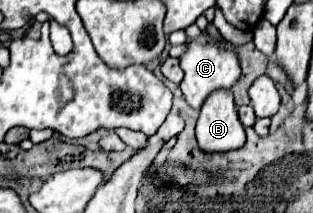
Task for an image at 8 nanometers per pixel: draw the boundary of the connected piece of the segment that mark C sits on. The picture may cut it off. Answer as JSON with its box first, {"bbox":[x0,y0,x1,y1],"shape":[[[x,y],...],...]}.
{"bbox":[181,41,241,111],"shape":[[[189,41],[189,49],[181,55],[181,69],[185,71],[185,77],[181,81],[181,91],[187,99],[187,103],[199,111],[203,101],[217,89],[231,89],[239,77],[241,77],[241,67],[237,61],[237,55],[233,51],[221,51],[211,43],[199,45],[197,41]]]}

